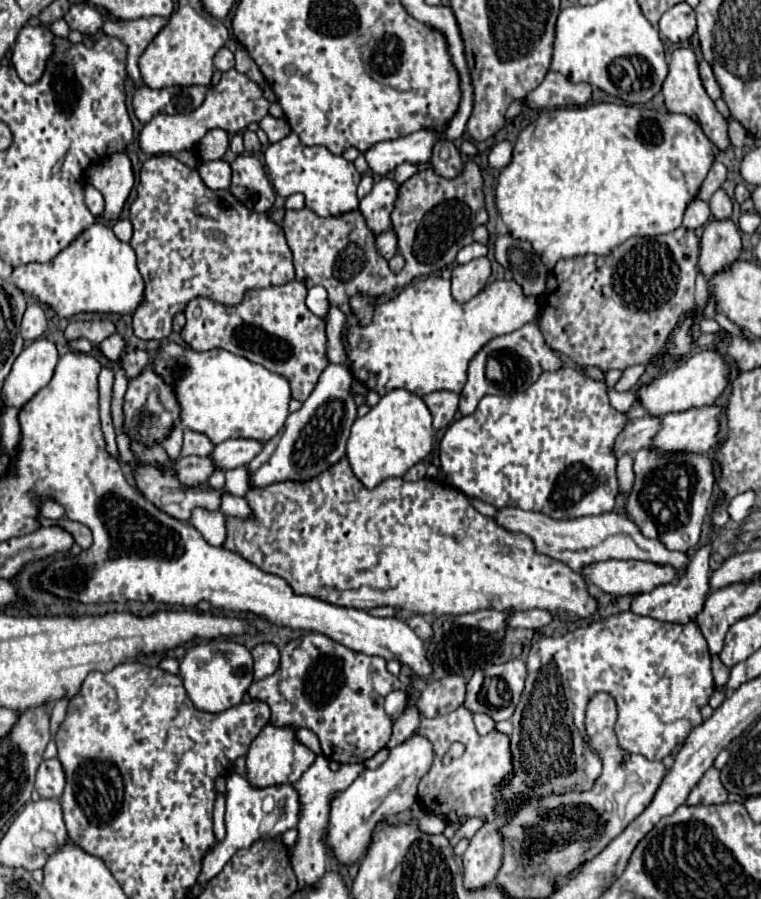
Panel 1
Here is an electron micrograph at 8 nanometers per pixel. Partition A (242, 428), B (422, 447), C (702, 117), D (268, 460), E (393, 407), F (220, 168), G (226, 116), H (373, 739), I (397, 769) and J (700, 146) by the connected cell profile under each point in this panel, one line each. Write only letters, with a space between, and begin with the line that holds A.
A
B E
C
D
F
G
H
I
J

